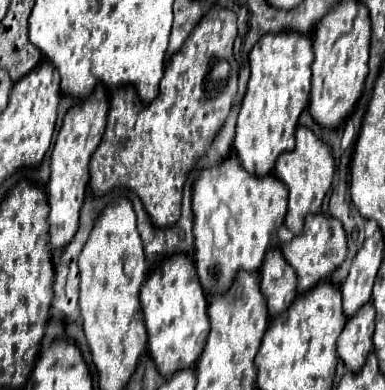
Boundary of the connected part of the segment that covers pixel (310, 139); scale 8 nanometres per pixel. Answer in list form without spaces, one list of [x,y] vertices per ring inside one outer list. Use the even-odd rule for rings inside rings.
[[[298,127],[296,129],[296,147],[292,151],[286,151],[278,157],[276,165],[274,165],[274,173],[276,177],[280,177],[280,181],[288,187],[290,197],[288,197],[288,213],[284,219],[284,225],[294,233],[302,233],[302,223],[304,217],[310,213],[320,213],[320,205],[324,195],[328,193],[332,179],[334,179],[334,171],[336,171],[336,161],[332,155],[332,149],[328,143],[324,143],[314,131],[310,131],[308,127]]]

